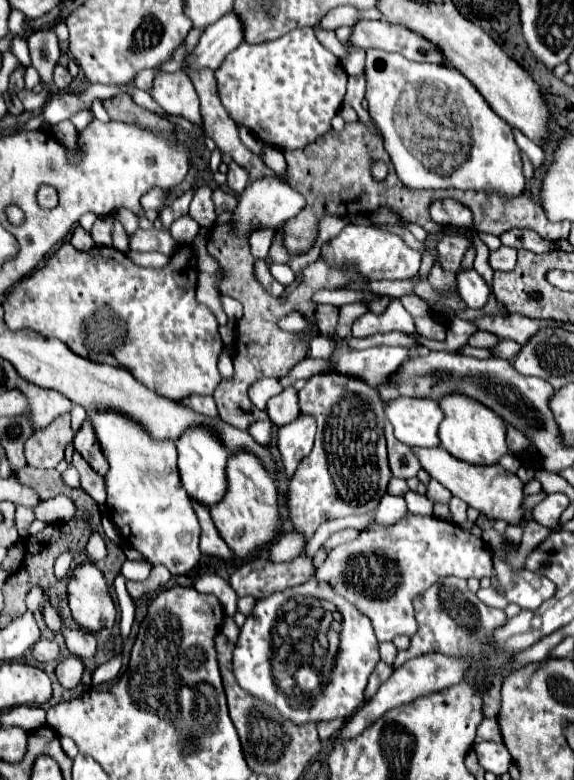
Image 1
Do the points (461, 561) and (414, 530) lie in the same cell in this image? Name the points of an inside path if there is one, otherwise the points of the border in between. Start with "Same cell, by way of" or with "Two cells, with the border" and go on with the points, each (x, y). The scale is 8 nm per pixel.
Same cell, by way of (436, 545)

